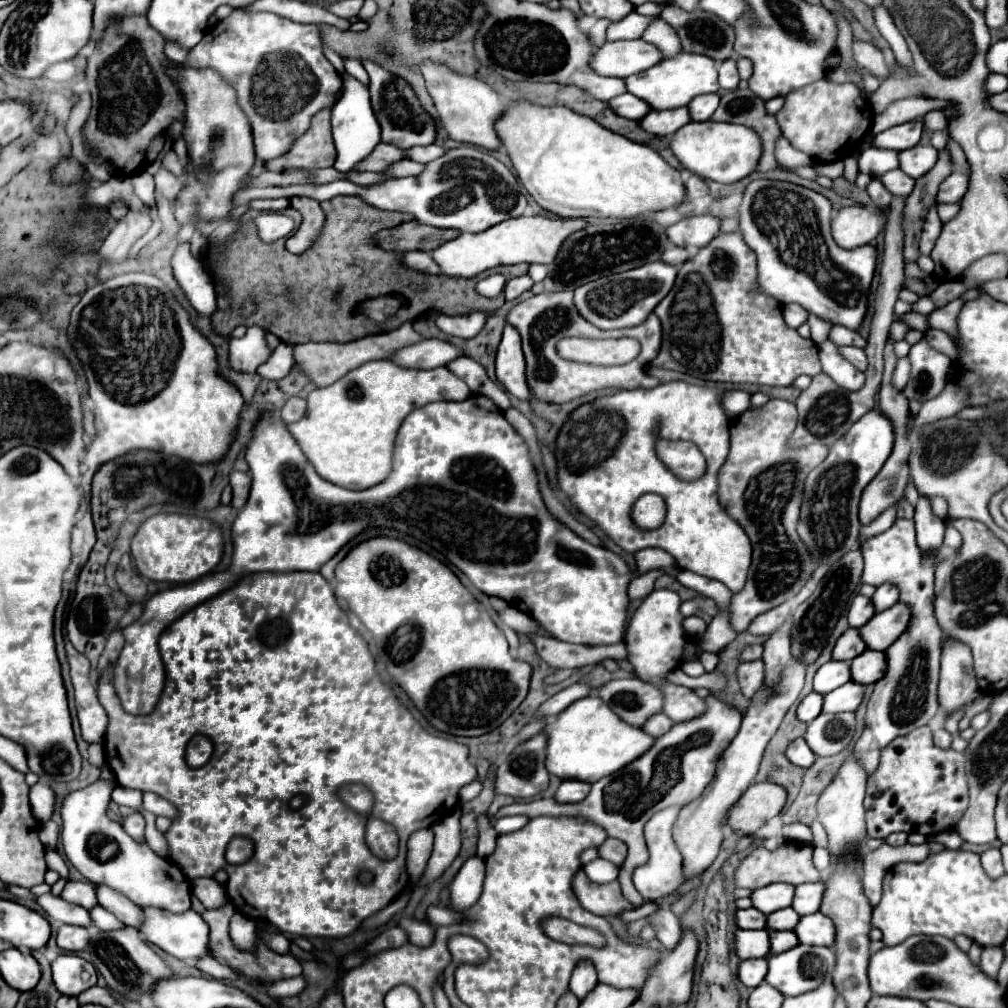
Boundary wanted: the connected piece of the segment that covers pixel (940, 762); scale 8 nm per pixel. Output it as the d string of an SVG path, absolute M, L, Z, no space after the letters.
M922 726L912 730L902 738L894 738L886 750L882 750L882 758L878 770L868 778L866 784L866 826L868 838L886 838L892 832L920 832L924 836L934 836L944 832L946 828L952 830L956 822L962 818L964 810L968 808L968 784L964 774L964 754L954 750L942 750L932 742L932 730Z

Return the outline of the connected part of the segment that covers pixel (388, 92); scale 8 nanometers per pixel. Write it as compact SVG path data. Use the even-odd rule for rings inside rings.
M364 62L364 68L370 76L370 94L372 94L372 110L382 128L382 142L394 144L398 148L410 148L416 144L432 144L434 142L434 122L422 110L420 102L416 100L412 88L406 80L392 76L388 70L374 62Z

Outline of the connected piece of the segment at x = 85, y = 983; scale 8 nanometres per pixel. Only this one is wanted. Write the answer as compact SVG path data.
M62 954L52 962L54 984L60 994L78 996L86 988L96 986L98 972L96 968L76 954Z

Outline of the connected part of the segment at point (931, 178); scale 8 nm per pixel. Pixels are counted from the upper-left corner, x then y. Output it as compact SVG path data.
M944 148L938 156L938 162L930 172L926 172L922 178L916 180L914 190L910 192L906 200L906 210L904 210L904 260L918 260L918 238L922 230L922 222L928 214L928 210L936 204L936 194L940 182L954 170L954 162L950 156L950 150Z

